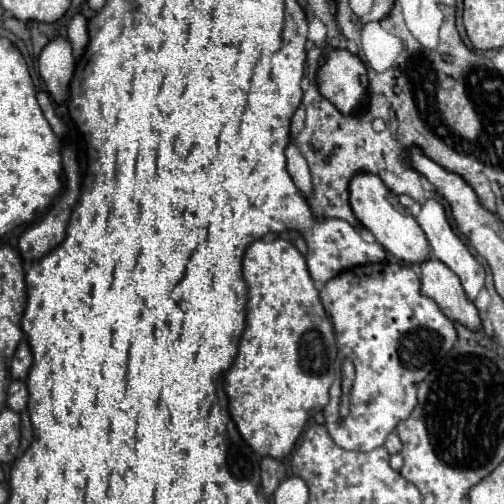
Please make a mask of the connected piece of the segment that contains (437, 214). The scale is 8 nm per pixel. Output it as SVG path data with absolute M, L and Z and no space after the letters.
M428 199L424 205L422 205L422 211L418 213L416 217L418 225L422 227L422 231L426 233L428 241L430 241L430 247L432 247L432 255L436 259L440 259L444 265L448 265L460 279L462 279L462 287L468 295L468 299L476 299L478 297L478 291L484 287L484 277L486 277L486 271L484 267L476 261L476 257L468 251L468 247L464 245L464 241L452 231L452 225L448 221L448 215L446 215L446 209L442 203L438 203L436 199Z

